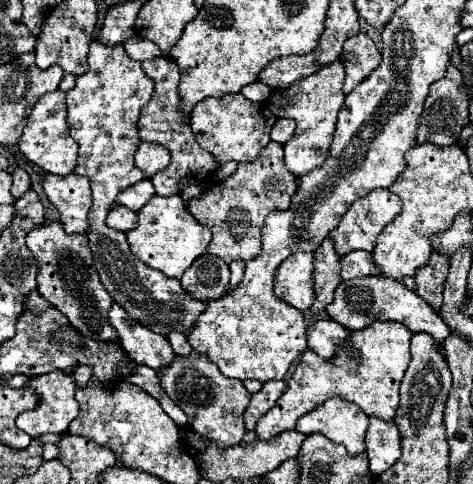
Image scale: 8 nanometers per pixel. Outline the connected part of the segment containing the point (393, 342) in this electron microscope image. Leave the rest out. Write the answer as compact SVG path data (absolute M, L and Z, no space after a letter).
M373 322L373 326L367 326L365 330L351 332L349 344L359 348L361 362L351 358L347 350L339 350L335 362L325 362L323 358L313 354L313 350L305 350L287 384L285 394L277 400L277 406L269 410L269 414L263 414L257 422L257 438L267 442L285 430L293 430L299 416L311 412L315 406L333 396L343 396L355 402L367 416L375 414L381 420L393 420L399 406L399 384L411 358L411 336L413 334L405 330L405 326L401 326L399 322Z

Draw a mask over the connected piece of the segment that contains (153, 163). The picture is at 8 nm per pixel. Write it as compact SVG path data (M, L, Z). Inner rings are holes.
M141 142L135 154L135 164L147 174L147 178L151 178L169 164L169 150L153 142Z

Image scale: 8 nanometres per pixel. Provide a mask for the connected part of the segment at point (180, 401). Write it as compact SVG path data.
M191 352L189 356L175 356L169 366L157 372L157 376L161 380L161 388L187 414L189 426L197 434L207 436L219 448L229 448L241 442L247 432L243 412L251 398L241 380L223 376L219 368L207 358L207 354L201 352Z

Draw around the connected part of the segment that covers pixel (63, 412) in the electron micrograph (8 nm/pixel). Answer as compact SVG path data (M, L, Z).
M55 370L55 372L49 372L49 374L43 374L43 376L37 376L37 378L31 378L27 382L27 386L33 386L33 390L37 390L41 394L41 402L35 410L29 410L25 414L21 414L17 418L17 426L27 432L31 438L39 436L39 434L45 434L45 432L55 432L55 434L63 434L67 432L67 426L77 418L79 414L79 404L75 400L75 382L71 376L67 376L65 372L61 370Z

